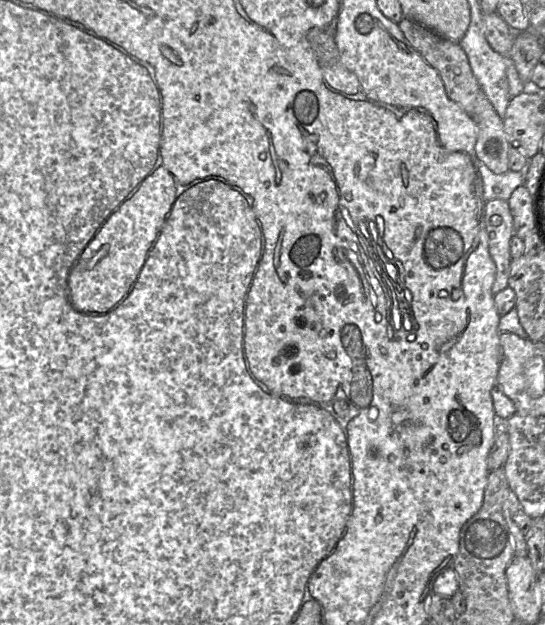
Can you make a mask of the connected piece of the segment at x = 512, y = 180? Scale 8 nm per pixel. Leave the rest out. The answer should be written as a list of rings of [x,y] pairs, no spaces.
[[[479,163],[485,200],[501,199],[508,201],[513,191],[525,183],[526,170],[508,170],[502,174],[493,173],[483,163]]]

